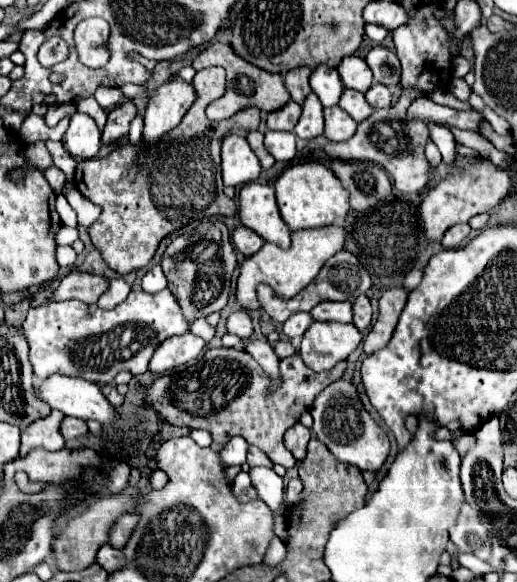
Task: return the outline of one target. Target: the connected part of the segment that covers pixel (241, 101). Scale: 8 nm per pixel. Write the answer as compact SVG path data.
M228 42L210 44L192 62L194 70L202 70L202 68L208 68L208 66L222 66L226 70L226 94L222 98L214 100L212 104L208 104L208 108L206 108L206 116L210 120L230 118L230 116L234 116L236 112L240 112L240 110L244 110L248 106L256 106L260 110L272 112L272 110L282 108L290 100L290 94L288 94L280 74L264 72L262 68L256 68L254 64L242 60L236 52L232 52L232 44L228 44Z

